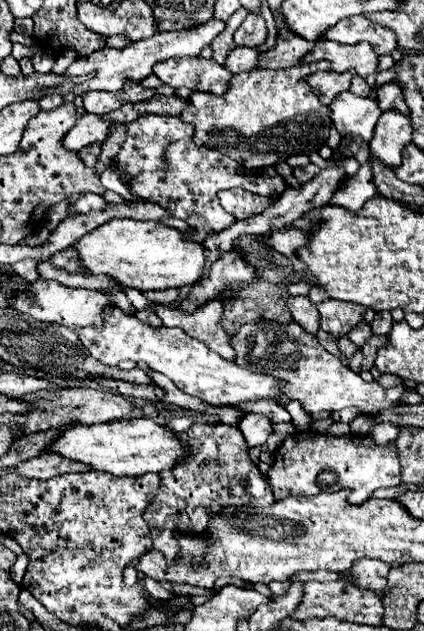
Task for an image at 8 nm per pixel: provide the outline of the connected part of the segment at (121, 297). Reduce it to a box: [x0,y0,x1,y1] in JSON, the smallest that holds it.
[104,290,137,314]

